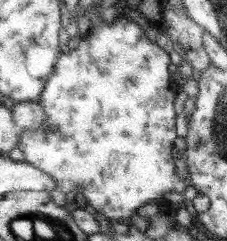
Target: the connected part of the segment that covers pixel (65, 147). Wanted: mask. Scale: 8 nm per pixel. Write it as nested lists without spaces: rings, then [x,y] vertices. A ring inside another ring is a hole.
[[[116,16],[105,18],[103,25],[96,26],[96,23],[87,31],[86,35],[81,36],[78,48],[71,50],[69,54],[61,54],[60,60],[45,90],[41,93],[38,103],[43,107],[47,116],[45,123],[37,129],[29,131],[21,131],[21,140],[17,143],[17,147],[25,155],[25,162],[29,162],[31,166],[35,166],[43,173],[48,174],[55,180],[57,190],[63,193],[75,192],[83,194],[87,203],[95,208],[96,212],[103,214],[109,221],[117,220],[129,223],[129,218],[137,212],[138,208],[149,204],[151,200],[155,200],[158,205],[165,204],[165,194],[169,192],[184,193],[187,184],[175,172],[175,160],[173,160],[173,142],[177,140],[177,132],[175,132],[175,108],[173,108],[173,100],[175,100],[175,90],[173,90],[173,80],[171,80],[171,72],[169,72],[169,56],[165,50],[161,50],[157,44],[153,44],[151,40],[147,40],[145,32],[141,30],[141,26],[137,26],[134,21],[126,17]]]

